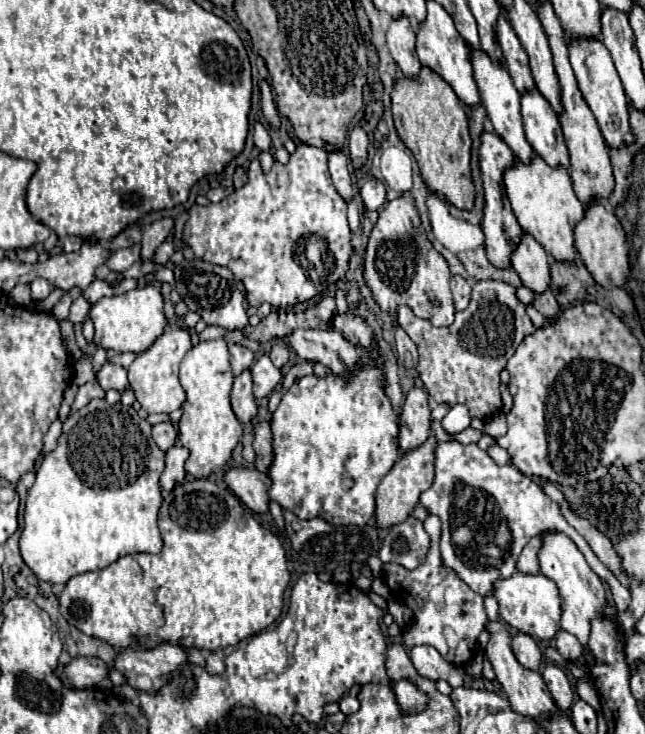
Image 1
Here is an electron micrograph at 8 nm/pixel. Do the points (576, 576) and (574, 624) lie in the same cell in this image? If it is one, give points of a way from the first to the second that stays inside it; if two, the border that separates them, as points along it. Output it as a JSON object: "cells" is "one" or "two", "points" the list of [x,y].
{"cells":"one","points":[[572,601]]}

